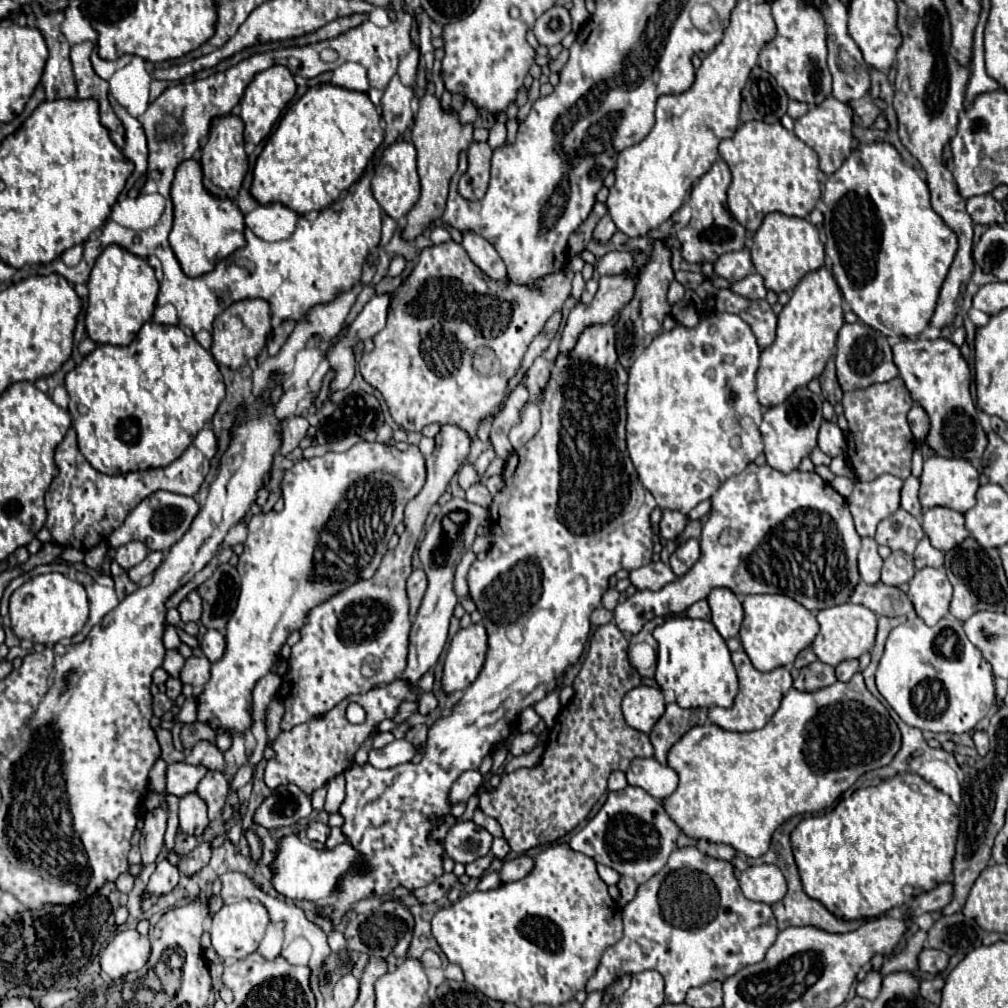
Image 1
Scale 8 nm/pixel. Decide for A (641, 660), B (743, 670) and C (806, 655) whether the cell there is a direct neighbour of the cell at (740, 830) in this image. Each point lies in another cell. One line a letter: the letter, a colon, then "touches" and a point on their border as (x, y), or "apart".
A: apart
B: touches (753, 729)
C: apart

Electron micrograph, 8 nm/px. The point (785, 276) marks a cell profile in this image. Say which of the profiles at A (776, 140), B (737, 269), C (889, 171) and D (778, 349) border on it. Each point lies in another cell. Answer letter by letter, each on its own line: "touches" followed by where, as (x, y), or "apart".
A: touches (782, 213)
B: touches (752, 259)
C: touches (823, 247)
D: touches (806, 274)

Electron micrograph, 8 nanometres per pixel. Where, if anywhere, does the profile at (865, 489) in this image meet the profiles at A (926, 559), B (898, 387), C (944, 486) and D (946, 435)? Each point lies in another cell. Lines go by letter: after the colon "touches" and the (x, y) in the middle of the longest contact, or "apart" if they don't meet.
A: apart
B: touches (881, 475)
C: apart
D: apart

